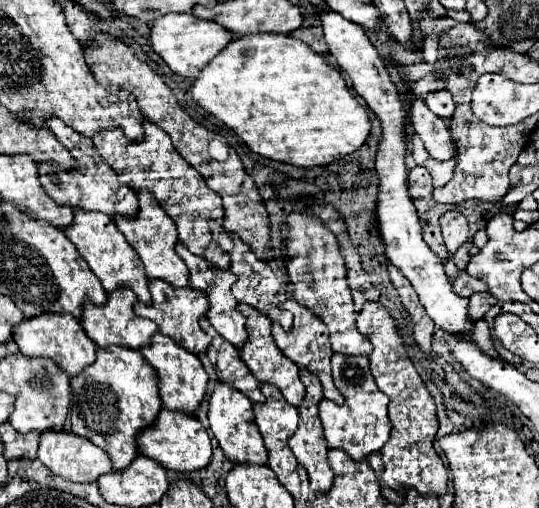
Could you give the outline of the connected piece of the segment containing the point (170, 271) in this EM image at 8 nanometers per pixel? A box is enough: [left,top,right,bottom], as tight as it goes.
[113,192,189,288]

